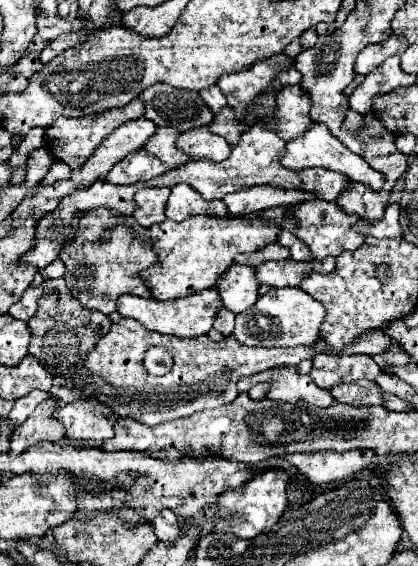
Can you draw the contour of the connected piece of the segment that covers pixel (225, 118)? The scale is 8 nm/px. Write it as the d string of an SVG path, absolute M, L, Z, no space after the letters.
M224 108L224 110L214 118L214 122L212 122L210 126L212 126L212 132L214 132L214 134L224 136L232 146L238 142L238 136L246 130L246 124L238 124L238 118L236 118L236 114L232 112L232 108Z

